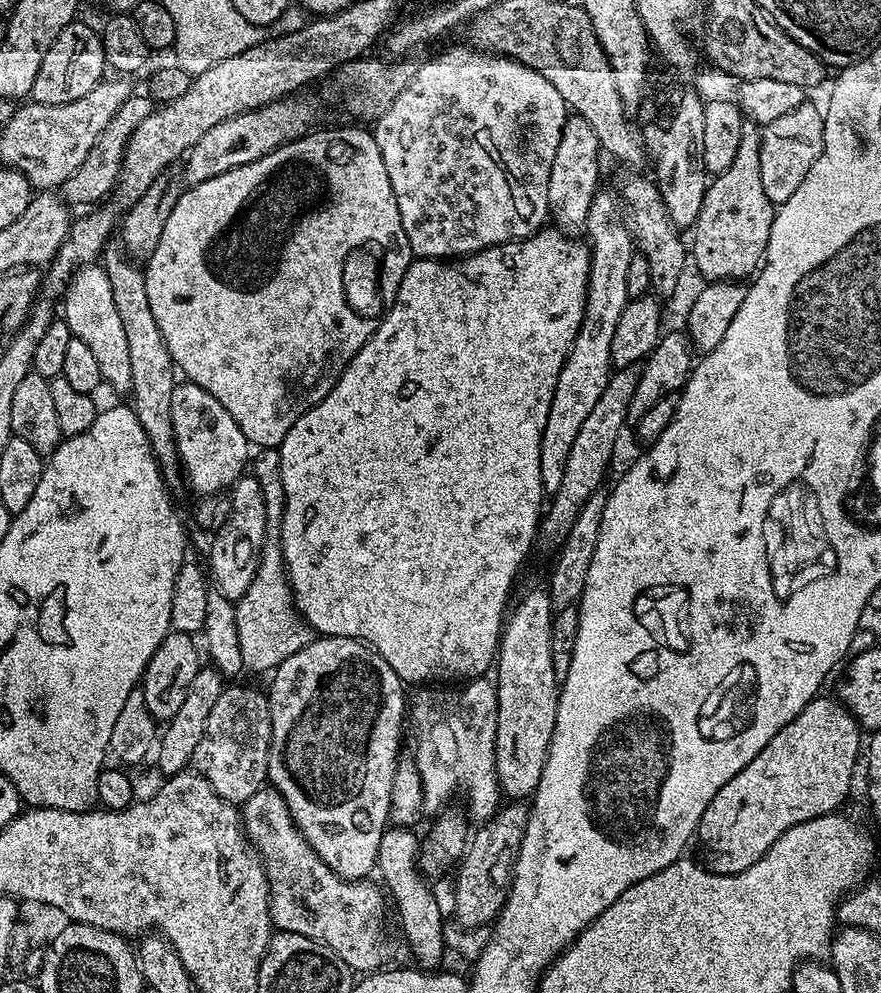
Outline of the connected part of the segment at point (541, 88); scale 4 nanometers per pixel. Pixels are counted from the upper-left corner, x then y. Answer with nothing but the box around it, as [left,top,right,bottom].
[374,48,570,260]

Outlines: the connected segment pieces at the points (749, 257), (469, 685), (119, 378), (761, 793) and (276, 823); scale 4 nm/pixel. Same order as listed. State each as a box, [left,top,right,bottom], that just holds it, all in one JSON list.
[[690,122,777,281],[410,678,502,821],[62,262,131,393],[696,694,862,876],[242,786,392,974]]

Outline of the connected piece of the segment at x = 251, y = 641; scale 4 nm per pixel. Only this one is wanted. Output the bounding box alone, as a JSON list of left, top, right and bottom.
[235,543,310,673]

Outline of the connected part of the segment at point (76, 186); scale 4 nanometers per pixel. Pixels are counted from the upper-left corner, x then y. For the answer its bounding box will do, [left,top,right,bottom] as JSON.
[62,94,153,206]

